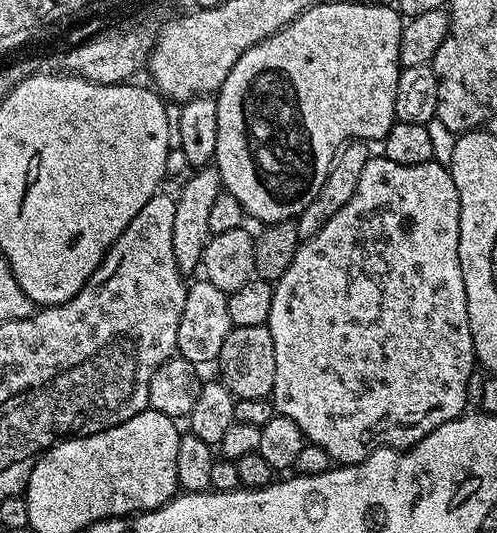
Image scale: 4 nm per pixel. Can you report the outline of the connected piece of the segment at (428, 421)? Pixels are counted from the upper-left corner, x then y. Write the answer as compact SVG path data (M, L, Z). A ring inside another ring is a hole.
M385 155L371 156L364 171L360 171L360 183L352 199L316 231L299 244L288 271L273 282L272 311L266 325L272 335L272 347L276 355L276 383L272 400L281 416L292 419L300 427L309 444L324 447L331 462L338 465L355 465L383 447L410 449L420 439L427 437L436 427L467 412L466 388L476 373L476 358L472 343L472 327L468 323L468 299L464 291L464 275L460 267L460 195L456 183L452 183L449 168L437 161L405 165L388 159Z

